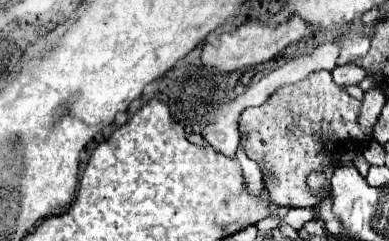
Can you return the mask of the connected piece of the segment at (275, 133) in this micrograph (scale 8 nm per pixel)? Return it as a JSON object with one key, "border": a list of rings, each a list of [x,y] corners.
{"border":[[[315,71],[305,81],[277,89],[263,105],[243,111],[239,125],[247,131],[247,155],[273,167],[269,193],[277,205],[307,207],[307,197],[311,197],[307,175],[313,169],[327,167],[343,141],[353,139],[361,143],[365,139],[357,123],[359,107],[361,101],[335,85],[329,71]]]}

